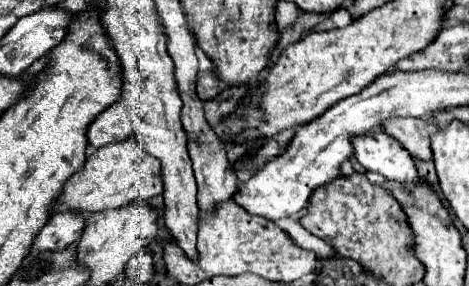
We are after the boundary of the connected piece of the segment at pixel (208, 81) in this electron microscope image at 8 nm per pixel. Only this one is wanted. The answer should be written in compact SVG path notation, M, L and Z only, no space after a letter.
M200 71L196 77L196 93L202 101L210 101L214 99L222 89L220 79L216 77L216 73L212 71Z

